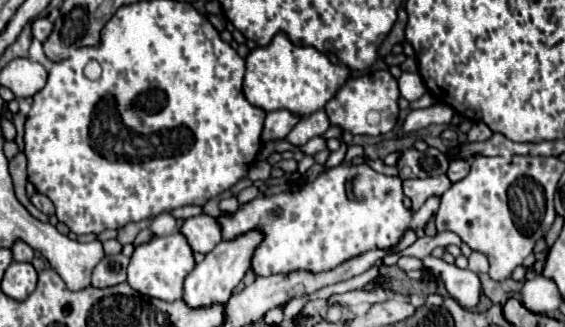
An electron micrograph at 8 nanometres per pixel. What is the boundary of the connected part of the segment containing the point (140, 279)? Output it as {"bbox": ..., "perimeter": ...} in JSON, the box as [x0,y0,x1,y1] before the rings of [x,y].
{"bbox":[128,233,194,301],"perimeter":[[[172,233],[168,237],[154,237],[150,243],[136,247],[130,265],[128,265],[128,285],[138,293],[148,297],[156,297],[162,301],[176,301],[182,297],[182,283],[184,277],[194,269],[194,255],[184,241],[182,233]]]}

